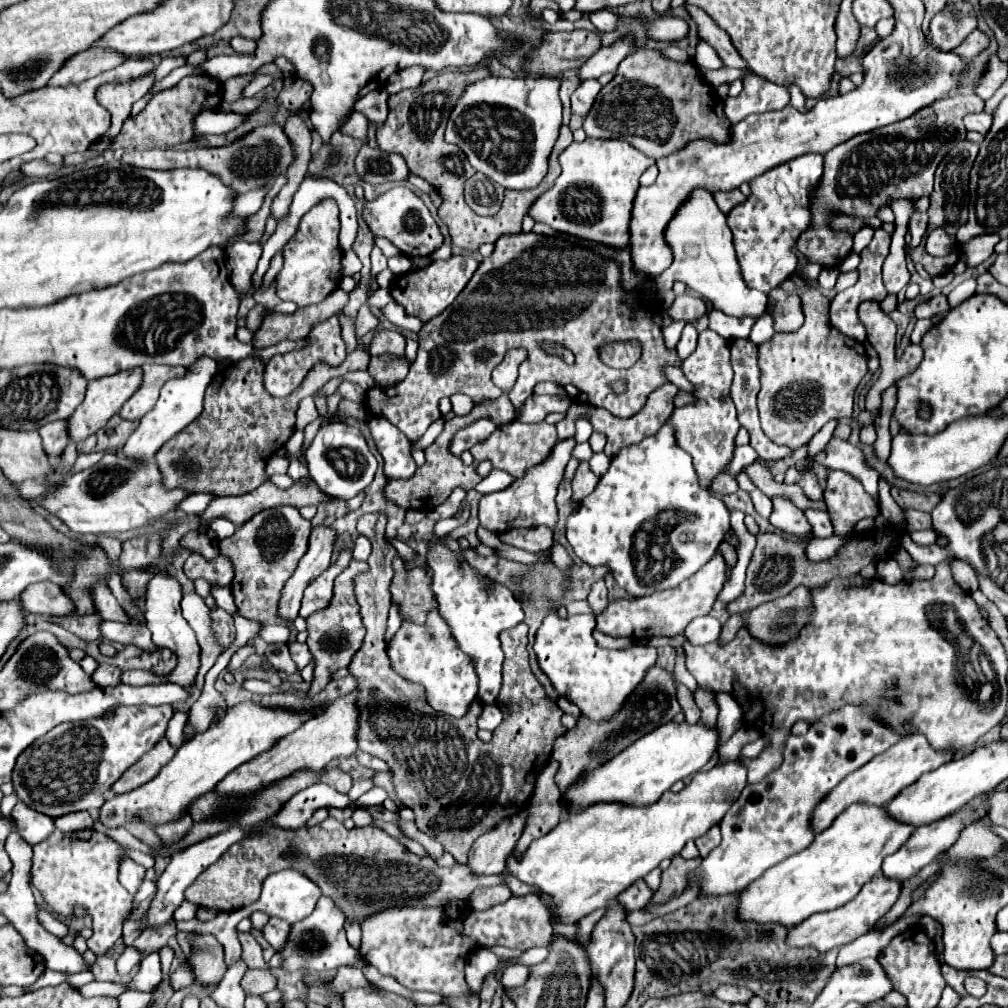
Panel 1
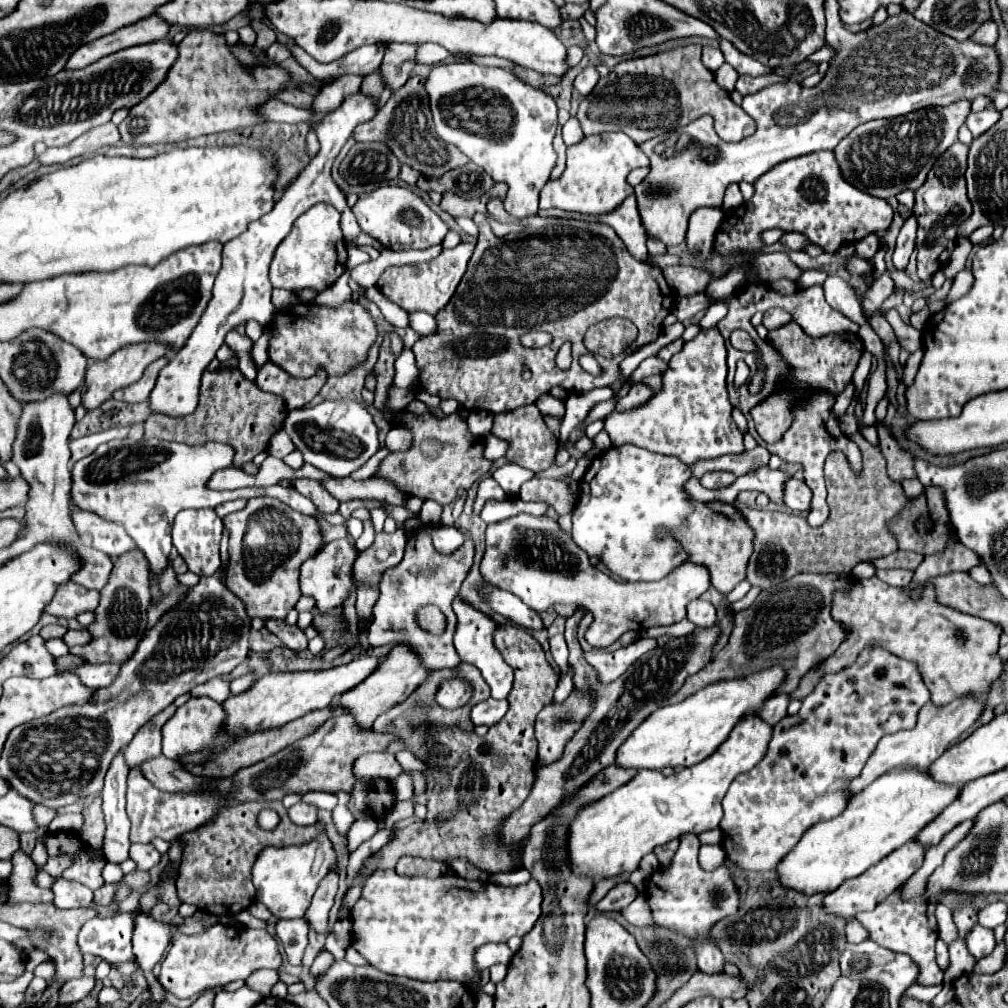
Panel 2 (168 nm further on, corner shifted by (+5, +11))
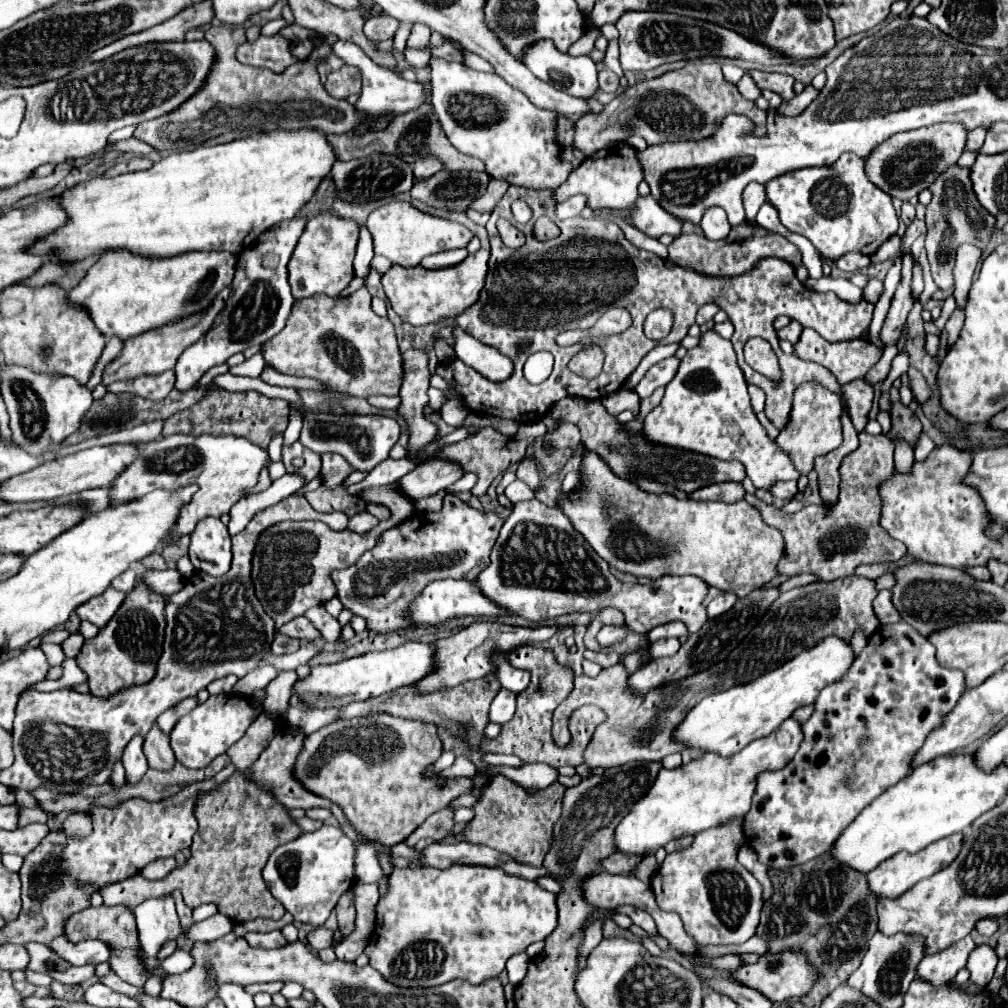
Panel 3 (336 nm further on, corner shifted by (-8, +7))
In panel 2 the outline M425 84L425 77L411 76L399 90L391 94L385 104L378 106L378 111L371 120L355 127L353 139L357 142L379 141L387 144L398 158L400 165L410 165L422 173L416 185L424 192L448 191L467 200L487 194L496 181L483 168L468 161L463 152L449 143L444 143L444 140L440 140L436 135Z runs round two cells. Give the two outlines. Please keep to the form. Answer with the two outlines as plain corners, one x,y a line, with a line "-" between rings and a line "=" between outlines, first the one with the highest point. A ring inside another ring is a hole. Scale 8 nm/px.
411,76
399,90
391,94
385,104
378,106
378,111
371,120
355,127
352,137
357,142
383,142
393,151
400,165
410,165
426,179
438,179
451,169
468,164
468,159
463,152
449,143
444,143
444,140
440,140
436,135
425,84
425,77
=
468,161
468,164
451,169
450,172
438,179
426,179
421,175
416,185
420,190
427,193
429,191
438,193
448,191
457,194
460,198
471,200
490,192
495,182
483,168
472,161

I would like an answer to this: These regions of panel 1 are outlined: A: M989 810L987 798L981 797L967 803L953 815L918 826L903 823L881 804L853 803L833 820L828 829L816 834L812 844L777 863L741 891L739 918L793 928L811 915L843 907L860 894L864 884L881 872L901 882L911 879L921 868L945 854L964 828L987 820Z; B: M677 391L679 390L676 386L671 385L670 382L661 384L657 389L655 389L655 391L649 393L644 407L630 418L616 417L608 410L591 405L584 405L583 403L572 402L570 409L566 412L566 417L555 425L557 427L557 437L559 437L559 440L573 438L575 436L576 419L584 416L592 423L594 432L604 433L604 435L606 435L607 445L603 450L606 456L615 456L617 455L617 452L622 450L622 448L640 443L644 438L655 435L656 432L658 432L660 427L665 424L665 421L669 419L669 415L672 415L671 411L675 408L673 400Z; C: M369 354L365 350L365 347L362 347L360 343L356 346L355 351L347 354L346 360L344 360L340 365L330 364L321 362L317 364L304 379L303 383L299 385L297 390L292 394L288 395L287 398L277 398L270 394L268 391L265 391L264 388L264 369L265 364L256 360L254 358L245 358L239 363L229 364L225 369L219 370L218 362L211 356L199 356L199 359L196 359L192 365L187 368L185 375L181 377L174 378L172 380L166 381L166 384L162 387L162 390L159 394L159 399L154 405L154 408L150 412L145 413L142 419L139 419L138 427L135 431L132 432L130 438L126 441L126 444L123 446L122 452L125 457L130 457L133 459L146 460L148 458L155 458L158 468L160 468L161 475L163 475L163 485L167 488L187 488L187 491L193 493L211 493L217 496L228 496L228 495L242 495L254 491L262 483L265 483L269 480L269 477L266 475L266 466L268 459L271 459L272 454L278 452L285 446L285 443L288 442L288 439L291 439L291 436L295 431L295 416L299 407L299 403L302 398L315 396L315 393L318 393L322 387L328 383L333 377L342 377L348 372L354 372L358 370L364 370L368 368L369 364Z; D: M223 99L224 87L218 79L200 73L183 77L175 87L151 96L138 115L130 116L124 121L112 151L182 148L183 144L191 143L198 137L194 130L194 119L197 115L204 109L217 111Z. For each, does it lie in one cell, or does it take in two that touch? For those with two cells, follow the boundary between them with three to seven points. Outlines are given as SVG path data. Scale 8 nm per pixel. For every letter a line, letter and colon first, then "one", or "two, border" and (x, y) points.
A: two, border (918, 826), (902, 846), (882, 861), (881, 871)
B: one
C: two, border (219, 370), (206, 387), (202, 412), (164, 442), (155, 453), (155, 457)
D: one

